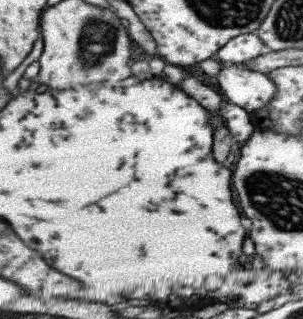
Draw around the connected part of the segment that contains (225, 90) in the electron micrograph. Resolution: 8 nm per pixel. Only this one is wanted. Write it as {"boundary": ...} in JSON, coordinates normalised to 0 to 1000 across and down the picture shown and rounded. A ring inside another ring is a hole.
{"boundary":[[[733,201],[716,251],[733,295],[739,295],[739,307],[752,313],[752,323],[759,320],[809,342],[815,354],[848,351],[891,323],[891,313],[904,310],[904,295],[914,282],[914,270],[901,263],[901,254],[891,251],[878,229],[835,226],[832,219],[799,213],[799,204],[785,201]]]}

